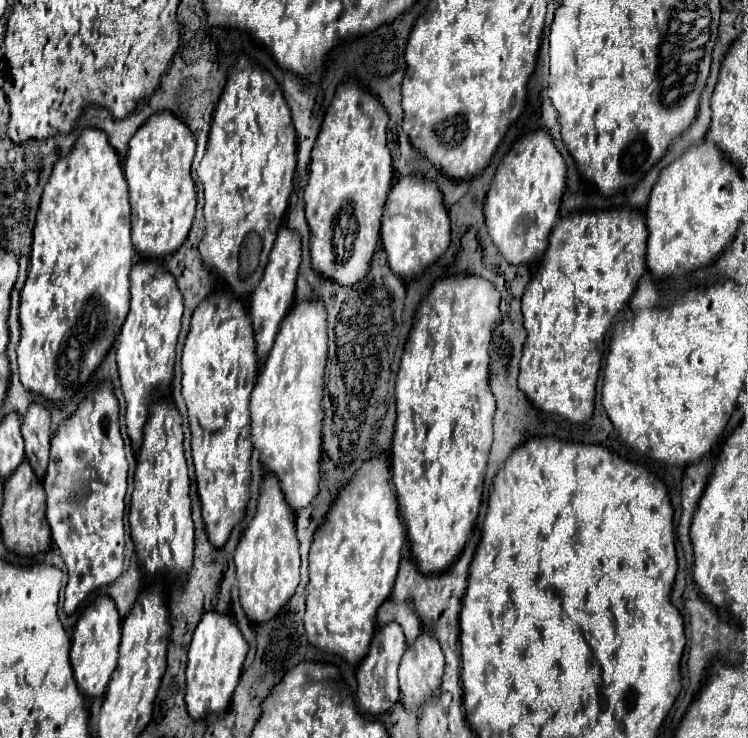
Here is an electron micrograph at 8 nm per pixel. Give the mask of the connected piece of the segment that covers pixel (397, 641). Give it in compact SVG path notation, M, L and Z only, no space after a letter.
M388 622L386 626L378 626L370 642L370 650L360 662L360 668L356 674L358 676L358 704L366 712L386 712L392 704L398 702L400 698L398 662L400 662L400 656L404 654L404 648L406 648L406 638L398 622Z

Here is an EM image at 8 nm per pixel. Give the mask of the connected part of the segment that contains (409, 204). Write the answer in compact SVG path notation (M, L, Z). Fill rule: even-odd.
M420 174L398 176L382 212L380 238L392 272L402 278L414 278L422 274L428 264L436 262L450 244L450 222L438 184Z

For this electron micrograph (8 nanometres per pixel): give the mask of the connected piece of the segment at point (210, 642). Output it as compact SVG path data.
M206 612L202 616L190 642L186 668L186 706L192 718L202 718L208 712L224 712L230 706L246 654L248 644L230 616L218 612Z

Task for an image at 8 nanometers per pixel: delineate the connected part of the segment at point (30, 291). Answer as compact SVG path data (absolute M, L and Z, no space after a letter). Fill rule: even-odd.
M84 128L70 150L70 154L54 166L54 172L44 188L42 202L38 208L38 218L34 226L34 242L32 242L32 256L30 256L30 268L28 268L28 278L22 288L22 300L20 300L20 324L22 324L22 338L18 344L18 370L20 370L20 382L26 386L30 392L36 392L48 400L54 402L64 402L68 400L78 388L92 376L92 372L100 366L102 358L110 350L116 334L120 332L128 306L130 306L130 268L132 268L132 256L134 256L134 246L130 240L130 202L128 202L128 186L122 174L122 164L116 154L116 150L110 146L108 136L98 130L98 128Z

